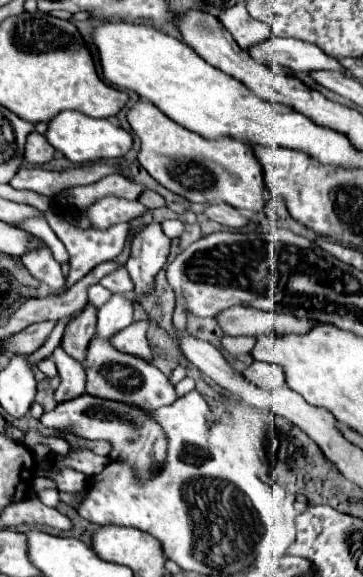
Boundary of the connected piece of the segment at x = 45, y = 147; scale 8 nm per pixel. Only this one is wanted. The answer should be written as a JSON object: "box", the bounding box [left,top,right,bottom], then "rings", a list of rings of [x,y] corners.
{"box":[25,132,55,164],"rings":[[[31,132],[25,144],[25,160],[29,164],[45,164],[53,158],[55,148],[39,132]]]}

